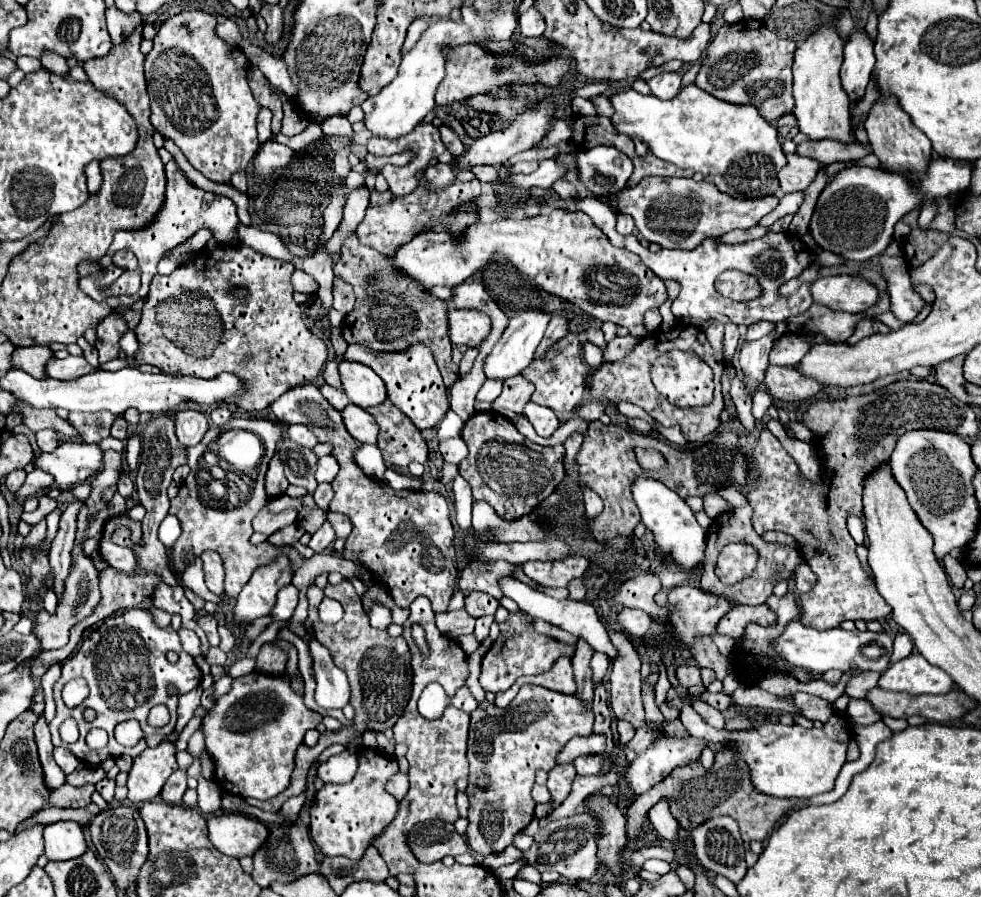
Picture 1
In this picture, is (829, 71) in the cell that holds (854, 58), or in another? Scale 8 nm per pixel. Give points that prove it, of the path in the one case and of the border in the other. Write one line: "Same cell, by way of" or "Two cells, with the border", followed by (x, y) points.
Two cells, with the border (844, 43), (844, 60), (843, 65), (840, 69), (841, 86), (843, 87), (843, 90), (845, 90), (846, 95), (849, 97), (850, 103), (853, 105)

